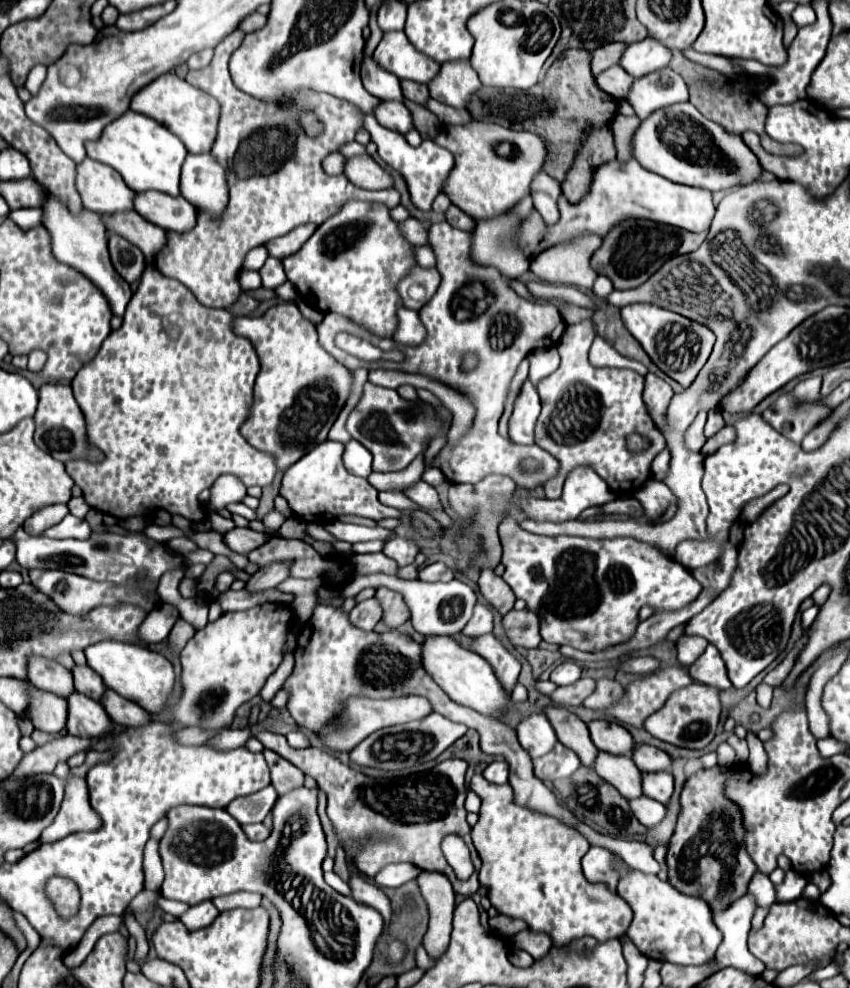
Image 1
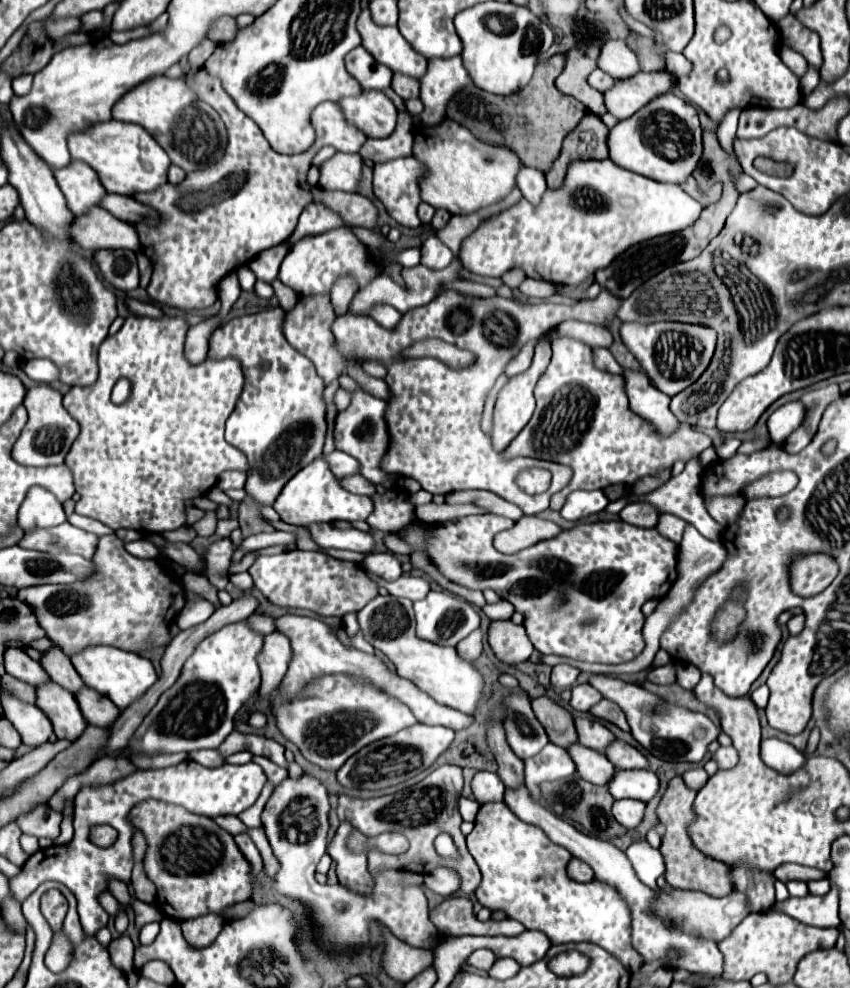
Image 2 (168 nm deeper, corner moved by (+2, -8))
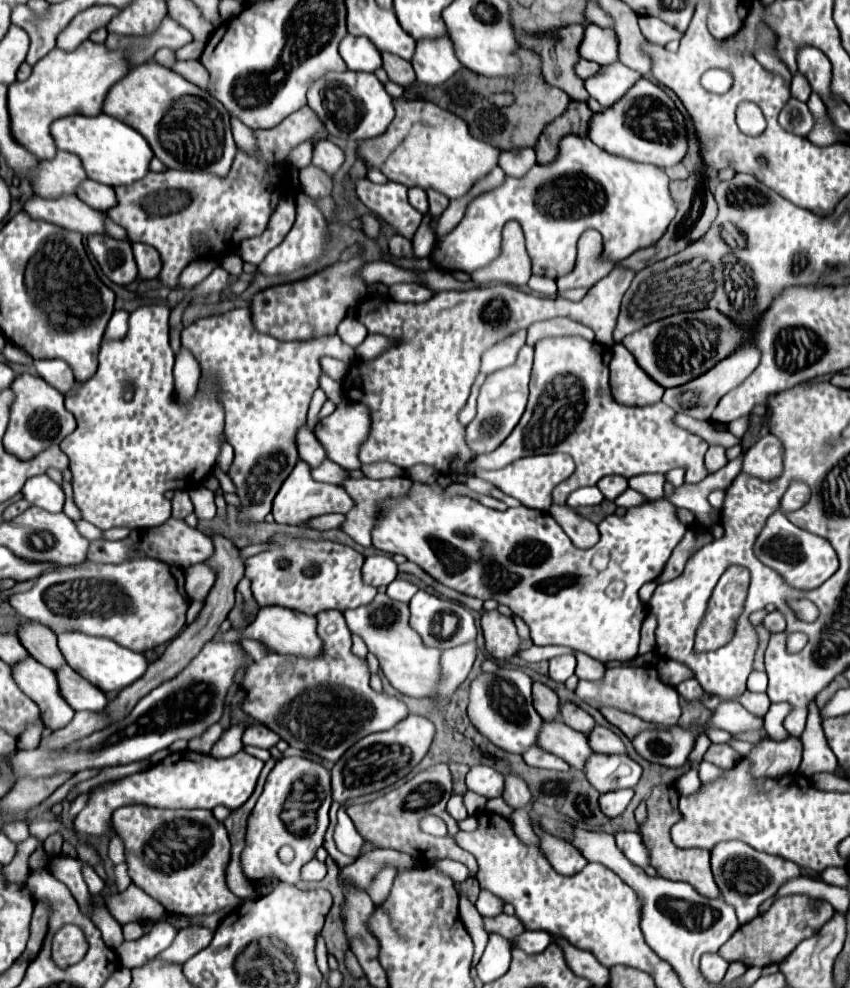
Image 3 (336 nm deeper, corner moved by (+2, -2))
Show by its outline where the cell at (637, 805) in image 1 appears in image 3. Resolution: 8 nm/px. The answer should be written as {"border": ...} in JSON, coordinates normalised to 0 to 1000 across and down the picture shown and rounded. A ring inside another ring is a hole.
{"border":[[[738,798],[738,800],[726,800],[726,802],[707,804],[707,806],[705,806],[707,822],[712,822],[712,826],[716,826],[716,828],[728,826],[728,824],[738,818],[742,806],[745,806],[745,800],[740,800],[740,798]]]}

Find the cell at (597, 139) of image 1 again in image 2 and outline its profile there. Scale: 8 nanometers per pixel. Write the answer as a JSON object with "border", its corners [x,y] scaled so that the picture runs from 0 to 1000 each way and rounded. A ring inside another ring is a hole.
{"border":[[[691,115],[688,123],[684,123],[662,144],[660,158],[651,164],[651,170],[644,178],[644,188],[655,192],[665,184],[665,176],[672,164],[676,162],[712,162],[716,160],[714,150],[716,130],[707,123],[705,117]]]}

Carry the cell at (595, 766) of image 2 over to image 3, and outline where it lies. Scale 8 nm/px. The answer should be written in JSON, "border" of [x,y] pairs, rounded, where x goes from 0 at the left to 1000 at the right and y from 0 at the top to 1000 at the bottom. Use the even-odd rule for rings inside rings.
{"border":[[[658,727],[641,729],[636,733],[636,745],[632,747],[632,753],[636,753],[641,761],[651,761],[653,765],[660,765],[665,771],[672,773],[672,777],[679,779],[686,779],[686,773],[695,763],[688,743],[669,737]]]}

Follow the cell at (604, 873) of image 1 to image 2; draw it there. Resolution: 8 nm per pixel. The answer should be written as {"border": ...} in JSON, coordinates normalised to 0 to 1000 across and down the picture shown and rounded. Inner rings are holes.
{"border":[[[674,868],[674,870],[669,872],[667,883],[669,883],[669,887],[672,887],[674,891],[679,891],[679,893],[695,893],[695,891],[700,889],[695,877],[688,874],[688,872],[684,872],[684,870],[679,870],[679,868]]]}

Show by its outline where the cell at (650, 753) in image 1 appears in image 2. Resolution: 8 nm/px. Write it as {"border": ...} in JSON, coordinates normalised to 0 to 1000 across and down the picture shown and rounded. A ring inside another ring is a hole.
{"border":[[[724,749],[721,755],[712,759],[712,765],[728,777],[728,779],[759,779],[764,777],[764,769],[742,753]]]}

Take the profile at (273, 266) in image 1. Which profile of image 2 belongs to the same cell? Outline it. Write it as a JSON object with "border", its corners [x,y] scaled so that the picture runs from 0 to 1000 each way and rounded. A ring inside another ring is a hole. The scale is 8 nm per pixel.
{"border":[[[333,245],[328,249],[321,249],[321,251],[302,257],[302,261],[298,261],[298,265],[293,265],[293,271],[302,279],[302,283],[309,283],[309,285],[319,287],[321,283],[326,283],[328,269],[331,269],[338,255],[340,255],[338,245]]]}

